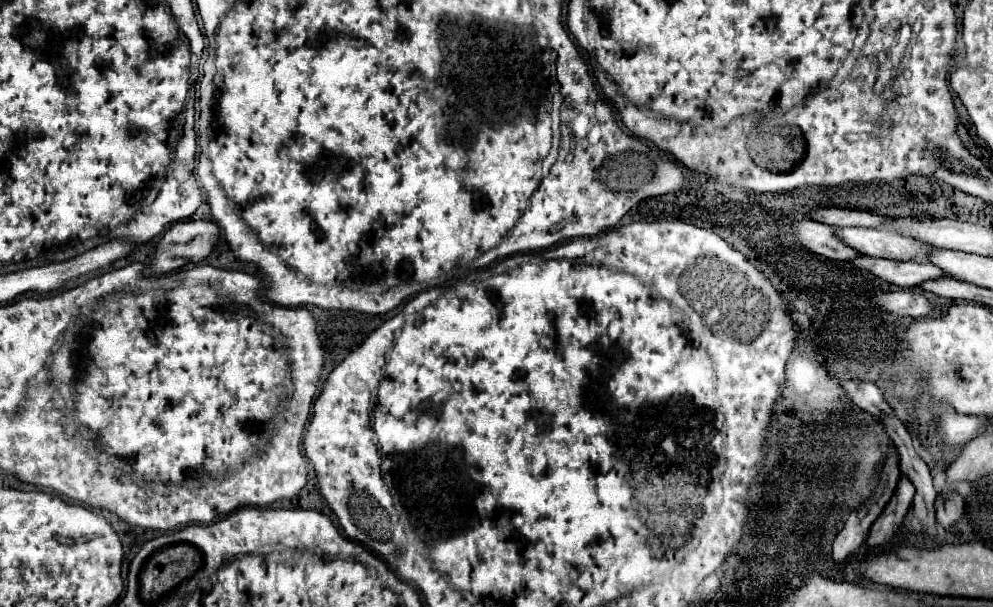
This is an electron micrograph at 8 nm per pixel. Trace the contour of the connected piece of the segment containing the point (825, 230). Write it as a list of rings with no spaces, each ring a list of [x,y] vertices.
[[[802,220],[794,226],[794,230],[798,234],[800,244],[804,244],[812,252],[826,256],[830,260],[852,260],[852,258],[862,256],[862,254],[858,254],[858,250],[844,244],[836,236],[836,228],[832,228],[828,224],[822,224],[816,220]]]

